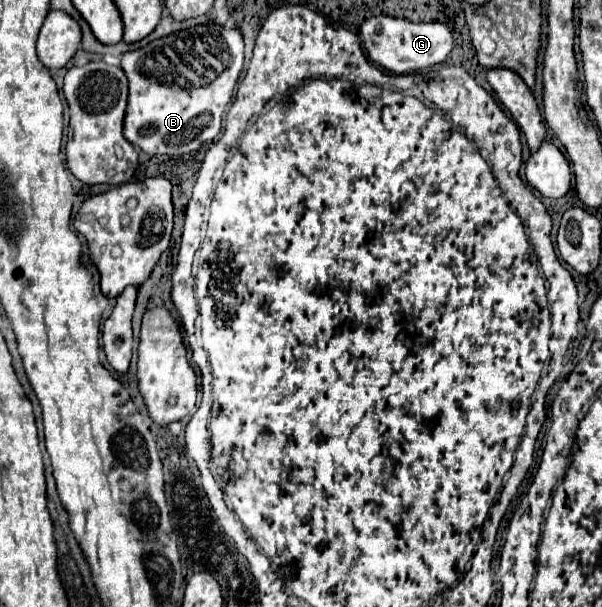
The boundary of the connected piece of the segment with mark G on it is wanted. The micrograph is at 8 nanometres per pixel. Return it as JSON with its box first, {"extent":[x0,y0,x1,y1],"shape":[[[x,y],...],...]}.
{"extent":[359,16,453,74],"shape":[[[375,16],[360,26],[359,33],[368,57],[393,74],[419,72],[435,64],[441,64],[453,50],[451,30],[441,22],[413,24],[403,18]]]}

